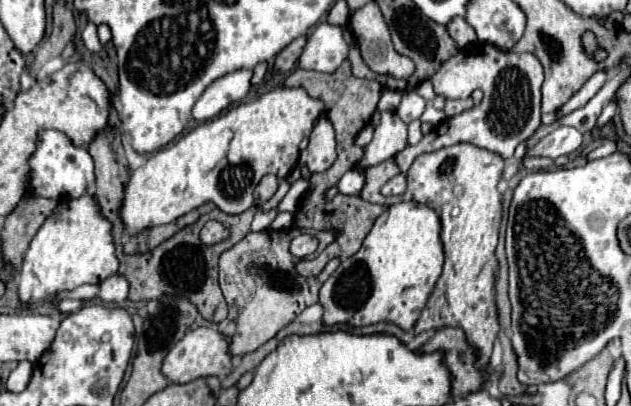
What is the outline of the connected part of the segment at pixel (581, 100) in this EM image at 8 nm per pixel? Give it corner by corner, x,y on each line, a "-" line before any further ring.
604,71
594,73
594,75
584,83
584,87
582,87
576,95
572,95
572,97
562,105
562,109
558,109
556,115
558,115
558,117
564,117
566,111
570,113
570,111
574,111
574,109
584,107
584,105
600,91
600,87
604,85
604,81
606,81
606,73
604,73

